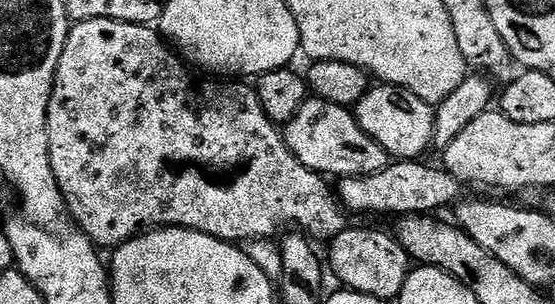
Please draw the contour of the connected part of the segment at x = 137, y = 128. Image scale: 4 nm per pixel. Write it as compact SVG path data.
M92 19L70 26L67 45L63 45L63 57L59 57L59 65L53 78L47 129L51 169L65 198L65 210L80 227L81 232L97 244L98 248L116 249L142 231L159 227L186 227L234 245L250 239L273 239L276 231L284 232L286 229L300 229L313 241L332 241L340 231L345 230L347 212L341 206L330 180L316 171L307 169L307 165L303 165L297 160L295 153L291 153L278 124L272 123L267 113L263 113L263 105L259 105L256 90L250 84L248 87L245 84L248 82L245 81L213 81L217 83L197 83L193 87L193 79L189 76L188 70L190 71L190 68L178 58L174 48L152 26L144 23Z

